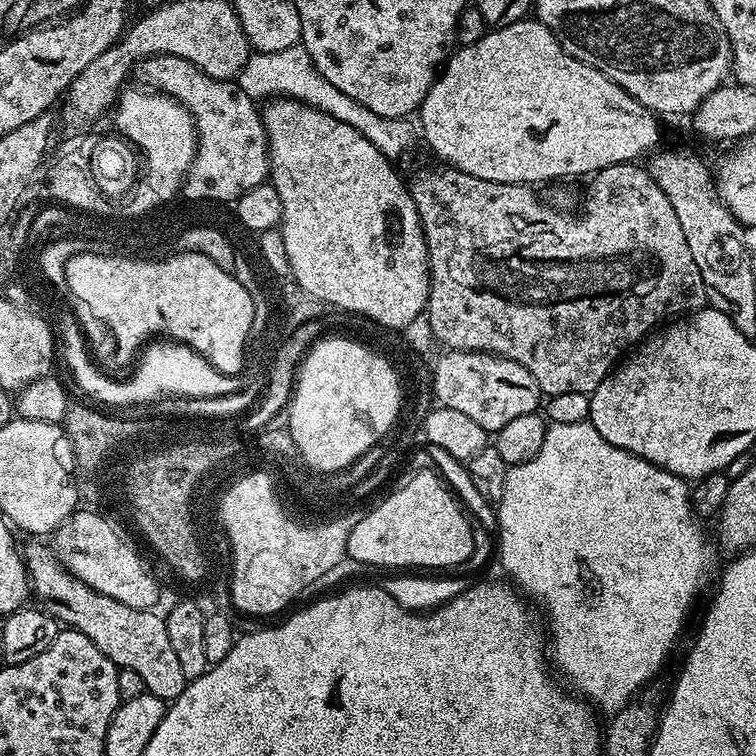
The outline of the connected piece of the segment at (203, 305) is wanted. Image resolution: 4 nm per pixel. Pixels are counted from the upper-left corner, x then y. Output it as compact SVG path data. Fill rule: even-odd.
M80 252L66 262L65 281L71 288L71 295L77 296L88 307L89 314L96 320L104 320L105 326L112 328L112 340L120 344L120 356L124 363L131 365L153 338L167 338L172 342L187 344L226 375L240 376L236 371L238 356L243 354L246 346L247 334L254 319L254 302L232 273L216 266L210 258L197 252L137 259Z

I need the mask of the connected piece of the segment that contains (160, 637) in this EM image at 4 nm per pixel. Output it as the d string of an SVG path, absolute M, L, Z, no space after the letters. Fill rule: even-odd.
M44 542L28 543L32 544L23 545L22 555L24 566L28 571L30 592L33 597L37 596L41 600L37 601L44 611L49 612L61 625L76 628L82 634L86 634L86 638L90 638L90 642L94 642L94 646L98 646L98 650L102 650L102 654L106 654L106 658L110 658L110 662L114 662L117 668L137 672L147 691L154 693L165 702L177 700L182 694L186 681L182 674L182 665L178 663L178 657L170 647L170 637L166 634L164 616L160 614L155 616L157 613L152 610L134 610L134 606L122 606L122 602L114 602L114 598L106 598L106 594L98 594L98 590L88 588L86 582L74 578L62 567L55 551L49 545L47 548Z

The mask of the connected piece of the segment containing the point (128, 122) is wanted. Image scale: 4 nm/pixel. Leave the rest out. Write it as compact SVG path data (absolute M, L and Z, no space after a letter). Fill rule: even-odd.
M125 87L114 105L115 131L140 152L144 151L142 160L148 163L146 171L152 175L156 193L171 201L175 192L177 195L181 191L188 167L196 156L196 124L192 115L172 96L135 87Z

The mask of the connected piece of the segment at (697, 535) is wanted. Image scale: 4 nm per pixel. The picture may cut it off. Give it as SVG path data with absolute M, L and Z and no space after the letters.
M568 420L565 424L549 423L546 438L542 438L542 450L538 450L530 462L509 467L506 490L498 502L498 556L500 552L500 564L512 575L511 583L518 586L529 601L537 600L548 607L548 620L552 623L550 656L554 664L556 659L557 666L580 687L581 697L587 698L593 705L601 704L608 714L612 714L629 703L645 686L651 685L655 681L652 679L659 674L660 667L667 662L668 655L688 620L688 611L704 584L704 575L712 564L712 548L700 525L701 517L693 507L689 481L626 450L610 446L610 442L606 442L606 438L594 430L591 422L581 420Z

